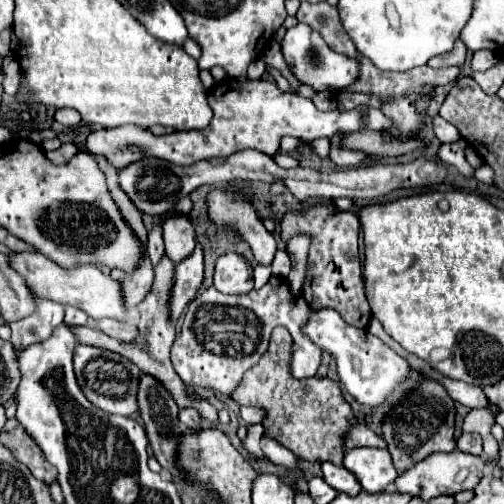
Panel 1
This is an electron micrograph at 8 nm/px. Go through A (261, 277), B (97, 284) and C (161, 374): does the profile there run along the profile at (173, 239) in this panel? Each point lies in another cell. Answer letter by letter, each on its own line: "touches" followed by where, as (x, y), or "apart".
A: apart
B: apart
C: touches (170, 259)

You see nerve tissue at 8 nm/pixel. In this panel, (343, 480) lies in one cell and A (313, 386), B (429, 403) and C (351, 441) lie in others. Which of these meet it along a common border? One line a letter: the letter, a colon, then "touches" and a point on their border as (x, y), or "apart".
A: touches (331, 462)
B: apart
C: apart

